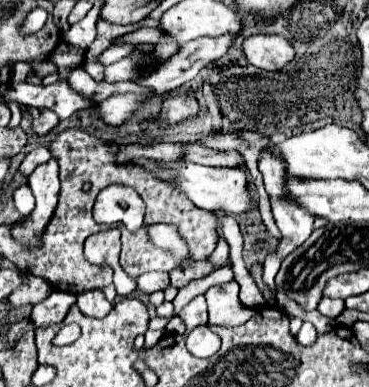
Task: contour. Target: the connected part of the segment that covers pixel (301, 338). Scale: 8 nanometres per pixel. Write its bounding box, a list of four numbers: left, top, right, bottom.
[296,323,316,345]

